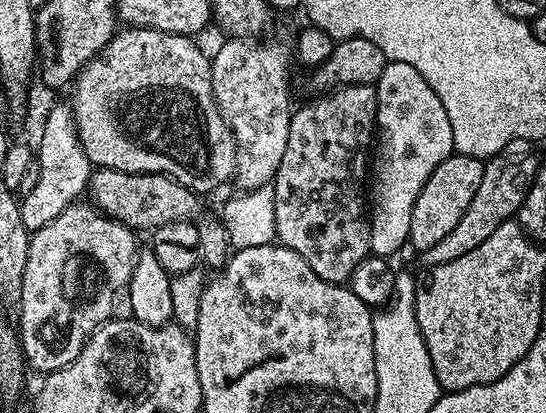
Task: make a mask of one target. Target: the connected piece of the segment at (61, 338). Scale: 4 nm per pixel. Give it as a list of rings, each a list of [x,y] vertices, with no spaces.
[[[73,204],[66,208],[66,212],[62,212],[62,216],[57,216],[55,220],[50,220],[50,224],[46,224],[46,228],[35,231],[28,239],[28,251],[26,252],[26,272],[22,272],[22,296],[18,303],[20,309],[20,326],[18,325],[18,337],[20,339],[20,347],[23,350],[25,363],[29,367],[32,366],[36,370],[41,370],[41,375],[47,376],[54,370],[60,370],[64,366],[69,366],[82,352],[82,348],[87,344],[88,337],[103,326],[105,322],[111,319],[111,309],[113,307],[113,297],[117,296],[125,289],[132,275],[132,269],[136,263],[138,253],[138,245],[136,246],[137,235],[132,227],[123,226],[118,220],[107,218],[106,215],[97,210],[95,205],[80,206],[81,204]]]

